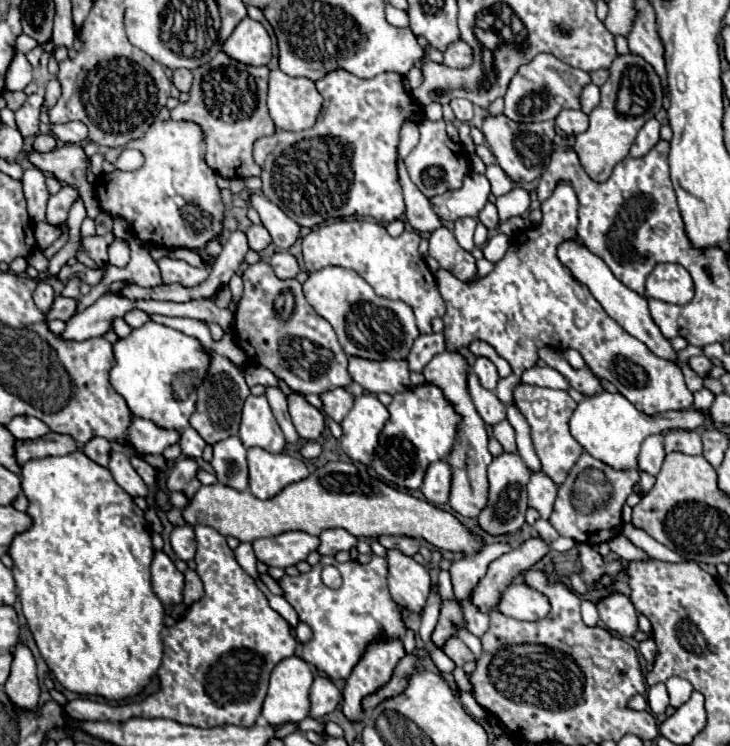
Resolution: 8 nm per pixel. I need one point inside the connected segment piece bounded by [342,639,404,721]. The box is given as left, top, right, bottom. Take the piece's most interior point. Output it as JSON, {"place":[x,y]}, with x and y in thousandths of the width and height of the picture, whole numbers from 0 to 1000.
{"place":[514,895]}

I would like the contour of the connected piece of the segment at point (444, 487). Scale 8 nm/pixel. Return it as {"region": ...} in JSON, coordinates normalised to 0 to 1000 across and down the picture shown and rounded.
{"region":[[[597,618],[586,626],[575,658],[589,674],[605,677],[614,672],[614,664],[616,664],[616,642],[619,642],[619,629],[614,626],[614,621]]]}

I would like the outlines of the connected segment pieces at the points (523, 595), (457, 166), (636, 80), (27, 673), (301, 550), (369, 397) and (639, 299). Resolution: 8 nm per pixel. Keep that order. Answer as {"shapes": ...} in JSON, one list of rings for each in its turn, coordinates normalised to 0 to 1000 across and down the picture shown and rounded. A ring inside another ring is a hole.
{"shapes":[[[[701,782],[682,811],[682,819],[688,819],[696,827],[718,830],[718,832],[734,832],[751,824],[753,808],[751,800],[723,784],[707,784]]],[[[578,162],[575,165],[575,192],[570,200],[553,213],[559,224],[559,235],[564,245],[584,261],[605,261],[614,253],[630,253],[636,237],[644,232],[644,218],[641,210],[636,208],[633,197],[622,192],[614,178],[611,178],[611,165],[608,162]]],[[[868,71],[847,74],[841,79],[841,84],[836,87],[836,106],[822,117],[822,125],[825,135],[808,151],[808,170],[800,178],[789,181],[786,192],[786,202],[800,229],[808,235],[808,240],[819,245],[830,243],[841,221],[860,208],[863,194],[868,192],[877,170],[907,146],[910,130],[904,106],[896,92]]],[[[25,862],[16,870],[16,894],[14,894],[14,908],[5,918],[5,926],[11,929],[14,940],[30,950],[49,950],[52,948],[52,908],[49,908],[49,886],[44,873],[33,865]]],[[[392,712],[378,720],[351,723],[345,728],[353,752],[364,755],[367,760],[384,760],[384,763],[416,752],[422,741],[433,739],[436,731],[438,723],[416,712]]],[[[499,527],[488,532],[485,546],[474,556],[468,570],[468,605],[499,623],[510,621],[518,583],[532,564],[532,548],[518,538],[515,529]]],[[[773,323],[767,331],[764,331],[764,347],[784,363],[784,369],[797,377],[808,393],[816,398],[816,403],[827,412],[827,417],[858,444],[863,446],[866,452],[877,454],[896,476],[912,481],[912,484],[921,484],[921,487],[929,487],[929,473],[926,468],[921,465],[918,454],[910,454],[904,438],[899,438],[899,433],[893,433],[893,422],[888,417],[888,403],[885,398],[874,395],[871,390],[860,387],[855,379],[849,379],[838,363],[833,361],[833,355],[814,339],[808,339],[797,326],[789,326],[789,323]]]]}

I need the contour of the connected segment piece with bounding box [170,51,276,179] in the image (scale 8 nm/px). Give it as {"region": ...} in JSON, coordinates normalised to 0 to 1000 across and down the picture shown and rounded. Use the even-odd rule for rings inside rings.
{"region":[[[301,68],[288,84],[274,87],[263,98],[266,111],[258,138],[236,146],[233,157],[238,162],[266,162],[274,168],[282,189],[282,218],[299,235],[310,240],[353,237],[359,229],[345,210],[348,189],[378,176],[364,143],[367,90],[342,90]]]}

